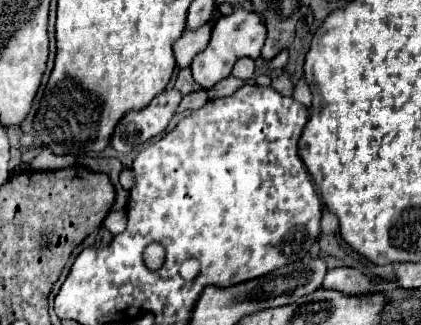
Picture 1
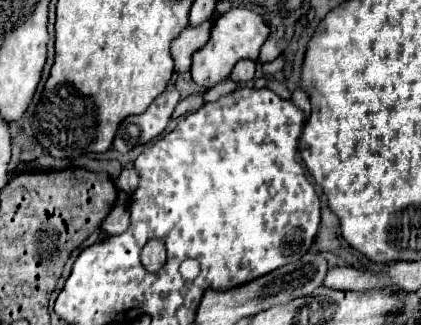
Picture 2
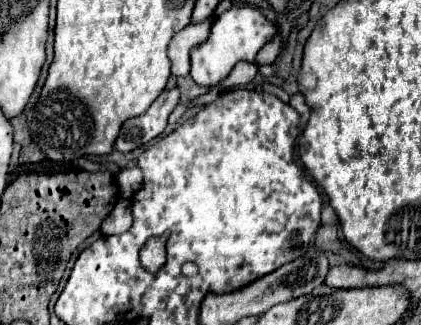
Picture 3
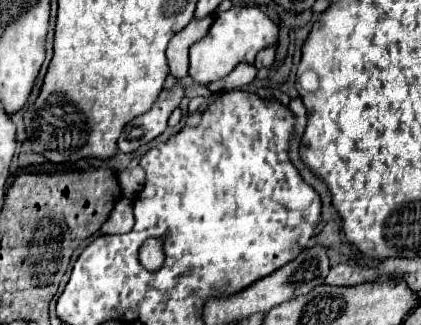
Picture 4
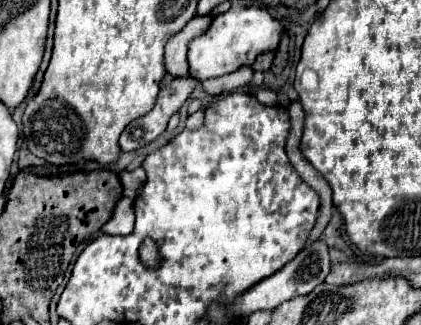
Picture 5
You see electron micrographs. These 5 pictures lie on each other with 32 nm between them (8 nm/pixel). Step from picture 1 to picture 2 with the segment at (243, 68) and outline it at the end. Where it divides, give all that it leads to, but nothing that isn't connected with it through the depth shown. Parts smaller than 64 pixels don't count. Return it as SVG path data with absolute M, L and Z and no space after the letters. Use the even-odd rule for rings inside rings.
M240 60L238 66L236 66L236 82L250 82L254 76L252 76L252 60Z

